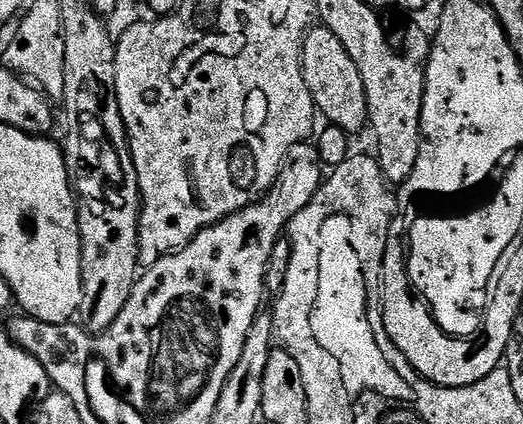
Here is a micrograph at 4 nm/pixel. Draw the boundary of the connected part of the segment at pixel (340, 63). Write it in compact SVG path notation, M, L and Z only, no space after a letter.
M317 25L305 37L305 52L301 58L305 66L305 80L317 102L320 114L330 124L341 127L348 133L366 130L369 123L369 102L367 89L359 65L351 53L339 41L335 33L324 25Z

